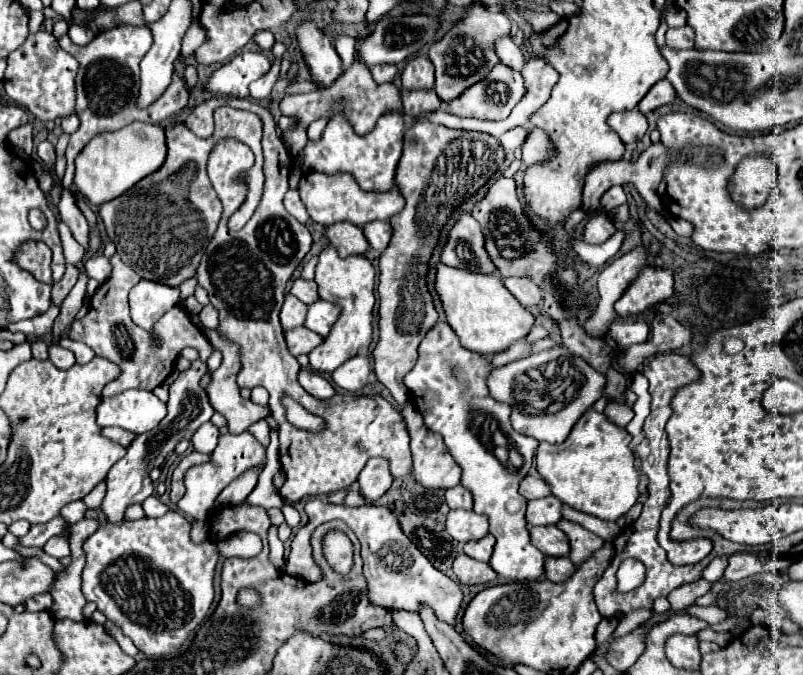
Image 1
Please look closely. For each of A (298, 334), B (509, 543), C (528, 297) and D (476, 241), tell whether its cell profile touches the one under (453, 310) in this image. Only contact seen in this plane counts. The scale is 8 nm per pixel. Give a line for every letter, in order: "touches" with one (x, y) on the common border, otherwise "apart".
A: apart
B: touches (461, 343)
C: touches (513, 296)
D: touches (466, 270)

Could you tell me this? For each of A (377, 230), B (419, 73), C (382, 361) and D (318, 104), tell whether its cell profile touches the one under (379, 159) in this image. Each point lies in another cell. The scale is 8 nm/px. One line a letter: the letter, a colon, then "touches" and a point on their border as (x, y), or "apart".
A: apart
B: apart
C: touches (400, 156)
D: touches (375, 124)

